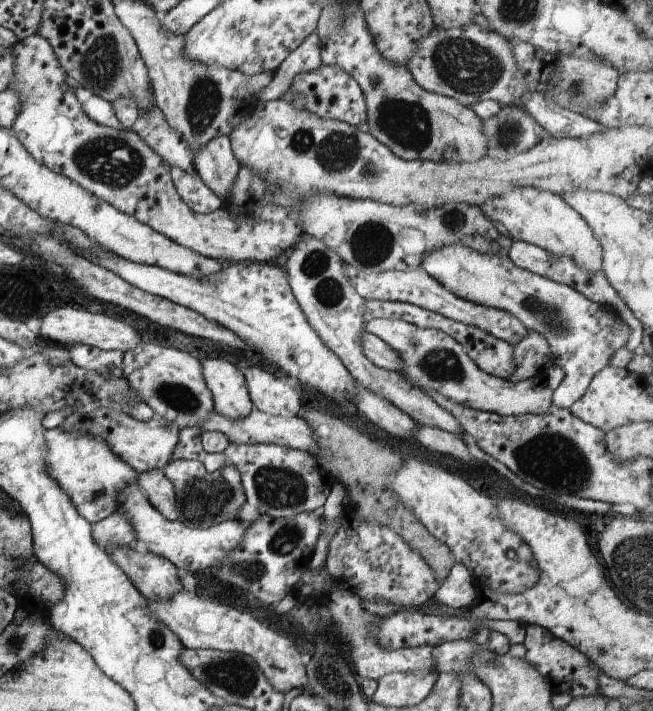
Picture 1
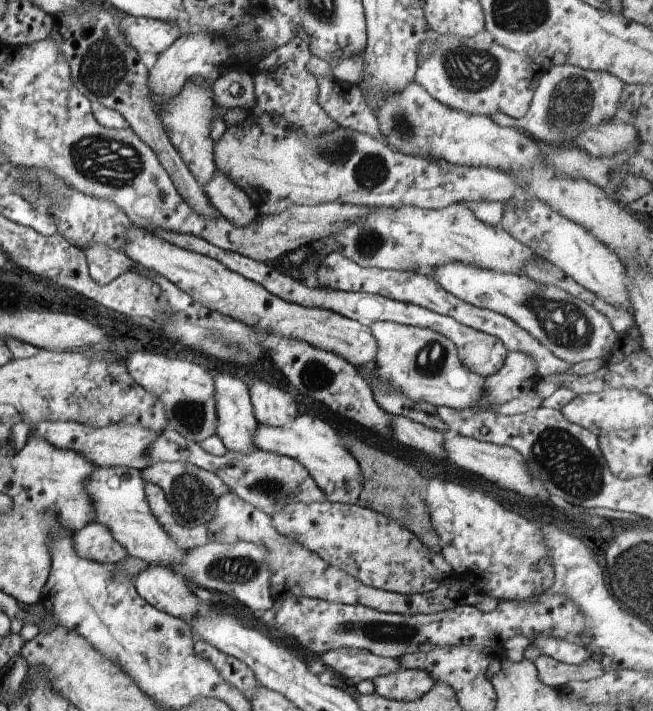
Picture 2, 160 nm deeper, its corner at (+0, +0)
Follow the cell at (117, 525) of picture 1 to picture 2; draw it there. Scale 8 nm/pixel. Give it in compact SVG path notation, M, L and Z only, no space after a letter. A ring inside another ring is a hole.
M95 522L74 532L77 554L95 562L117 563L127 556L125 548L111 536L111 532Z

